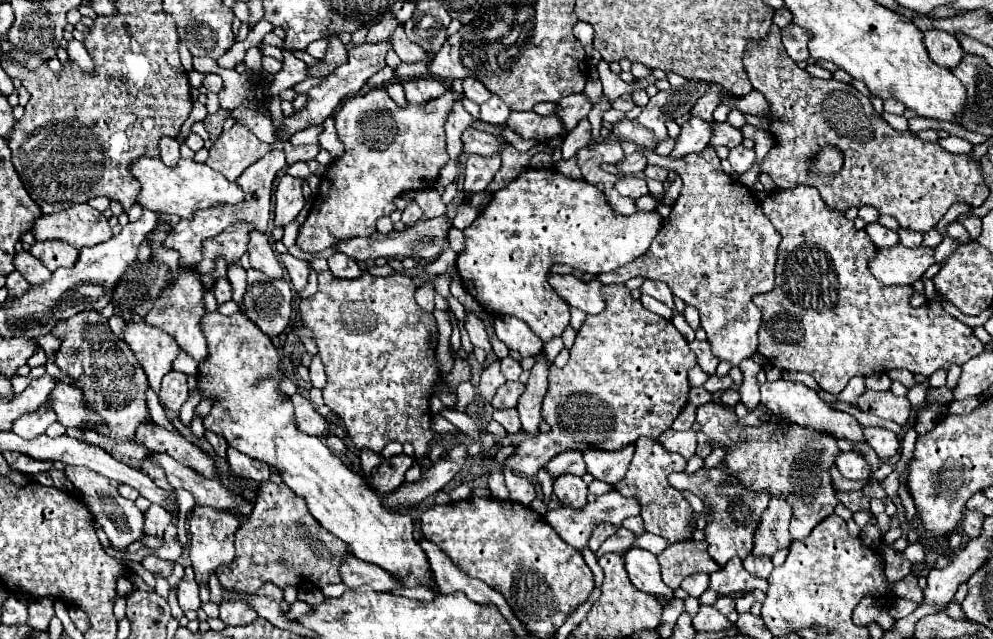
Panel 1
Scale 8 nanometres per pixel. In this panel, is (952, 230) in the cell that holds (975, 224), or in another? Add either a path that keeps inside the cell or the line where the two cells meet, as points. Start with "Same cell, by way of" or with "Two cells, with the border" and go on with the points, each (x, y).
Two cells, with the border (958, 220), (958, 222), (961, 222), (963, 224), (963, 227), (965, 227), (965, 229), (969, 232), (969, 235), (971, 236), (972, 240)

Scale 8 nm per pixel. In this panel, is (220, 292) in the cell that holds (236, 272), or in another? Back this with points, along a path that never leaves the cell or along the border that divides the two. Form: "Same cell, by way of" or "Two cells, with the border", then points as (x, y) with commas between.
Two cells, with the border (226, 278), (229, 278), (229, 281), (232, 285), (232, 300)

